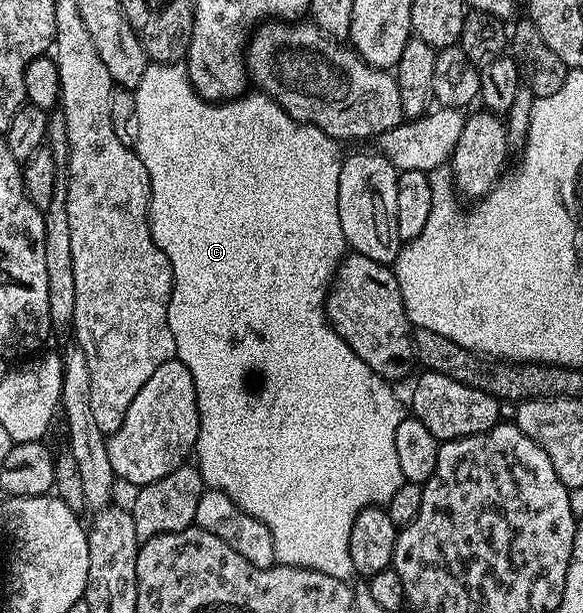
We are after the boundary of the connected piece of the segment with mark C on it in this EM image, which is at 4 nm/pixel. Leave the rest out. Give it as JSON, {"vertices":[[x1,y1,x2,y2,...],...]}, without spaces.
{"vertices":[[151,62,145,68,145,76,141,76,139,83,134,86,133,93,135,95,133,149,135,153,139,155,141,164,145,164,145,172,151,181,151,203,149,204,149,212,147,213,147,217,151,220,151,235,157,244,157,248,161,248,161,252,165,252,165,256,171,262,171,285,173,287,173,293,171,303,167,305,169,332,175,334,175,358,183,361,185,368,189,368,189,372,193,376,195,391,197,392,197,404,199,405,199,438,195,442,193,454,194,457,199,457,199,459,197,459,199,474,210,489,225,492,225,496,229,496,234,500,242,510,249,512,257,520,261,520,261,524,265,524,265,528,269,530,273,538,276,563,285,566,300,566,306,570,325,572,334,578,350,579,350,577,355,574,353,560,349,560,349,532,351,531,353,520,362,510,367,509,368,506,382,507,391,499,393,492,397,492,397,488,401,488,404,483,401,464,397,464,397,426,401,424,401,420,405,417,405,402,404,399,402,402,402,400,387,387,390,385,388,385,380,375,375,374,373,368,369,368,369,364,365,364,365,360,361,360,361,356,357,356,349,348,349,344,345,344,345,340,341,340,341,336,337,336,337,332,327,320,325,303,333,277,331,238,339,240,342,239,343,236,341,232,341,216,337,212,337,200,335,197,329,196,329,192,334,192,339,186,339,168,341,165,341,153,339,154,340,143,336,141,336,139,329,137,325,132,321,132,321,128,308,126,306,122,299,122,296,118,291,118,272,98,267,97,267,95,262,92,248,92,241,98,231,99,230,102,206,102,193,88,193,84,187,75,186,65,184,65,183,62]]}

